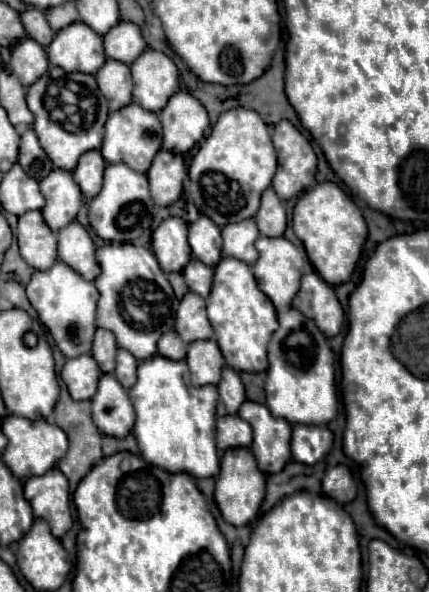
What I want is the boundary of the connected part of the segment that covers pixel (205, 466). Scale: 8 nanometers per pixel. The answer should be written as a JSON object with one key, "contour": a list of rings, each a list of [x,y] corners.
{"contour":[[[153,356],[149,360],[143,360],[139,364],[137,372],[137,382],[129,390],[129,398],[135,408],[135,426],[133,434],[137,438],[141,456],[167,472],[183,472],[189,474],[191,478],[209,478],[219,474],[219,456],[217,456],[217,446],[215,446],[215,404],[217,404],[217,388],[215,386],[203,386],[203,394],[191,394],[187,384],[185,384],[185,372],[187,364],[185,362],[175,362],[167,360],[163,356]]]}

